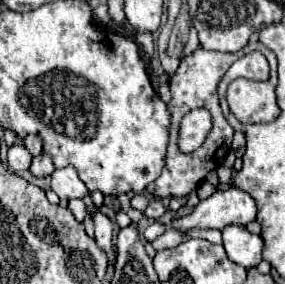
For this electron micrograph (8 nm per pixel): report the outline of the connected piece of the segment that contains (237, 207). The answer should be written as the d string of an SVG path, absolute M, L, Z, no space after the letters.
M230 186L228 190L218 190L218 192L212 194L210 198L200 200L200 204L198 204L190 214L186 214L186 216L182 216L182 218L176 218L176 220L170 220L170 222L154 222L154 224L150 224L150 226L144 230L144 238L146 238L148 242L152 242L152 240L156 240L158 236L162 236L162 234L168 232L168 230L178 230L178 232L186 234L186 232L192 230L192 228L204 228L204 230L216 228L216 230L222 230L222 228L226 228L226 226L230 226L230 224L246 226L248 222L256 220L256 212L258 212L258 208L256 208L254 198L252 198L250 194L246 194L244 190L240 190L240 188L236 188L236 186Z

